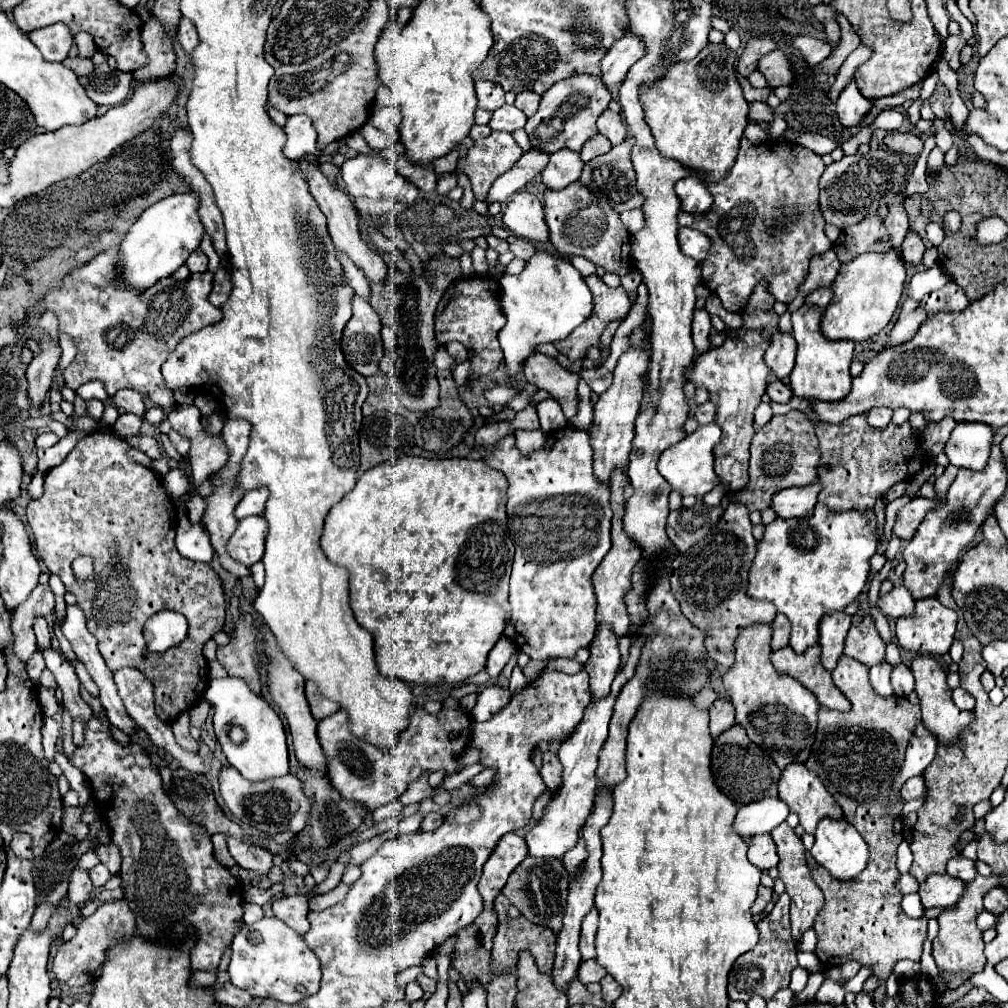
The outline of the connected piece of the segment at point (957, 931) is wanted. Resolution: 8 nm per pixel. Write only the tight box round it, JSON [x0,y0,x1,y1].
[932,875,1004,973]

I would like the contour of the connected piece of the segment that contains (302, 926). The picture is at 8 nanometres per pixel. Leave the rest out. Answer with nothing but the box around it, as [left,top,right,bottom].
[272,894,315,935]

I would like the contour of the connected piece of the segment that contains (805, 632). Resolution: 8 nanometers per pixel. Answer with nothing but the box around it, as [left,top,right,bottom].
[748,505,878,653]

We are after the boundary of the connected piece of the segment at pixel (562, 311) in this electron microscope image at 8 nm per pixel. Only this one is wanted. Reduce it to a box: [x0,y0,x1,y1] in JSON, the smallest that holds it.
[498,249,594,373]

